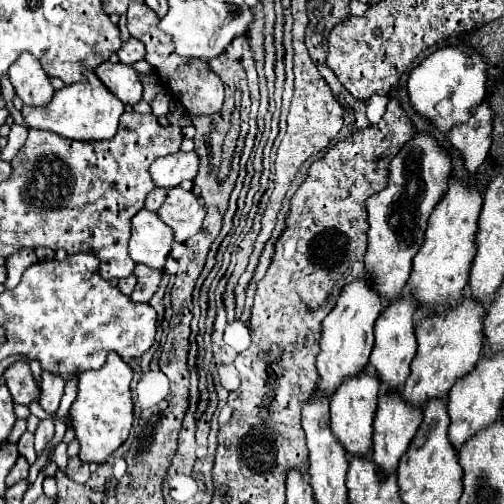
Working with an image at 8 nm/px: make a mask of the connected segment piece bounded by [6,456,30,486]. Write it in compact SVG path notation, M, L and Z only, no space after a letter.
M18 456L14 468L10 470L10 474L8 474L8 478L6 478L6 486L12 486L12 484L16 484L18 480L26 478L26 476L28 476L28 470L30 470L28 460L26 460L24 456Z

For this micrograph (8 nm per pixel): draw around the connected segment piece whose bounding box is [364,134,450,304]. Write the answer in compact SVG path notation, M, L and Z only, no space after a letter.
M418 134L412 138L400 154L390 164L388 188L372 196L368 204L368 252L366 270L370 288L386 302L392 304L400 298L408 274L412 270L412 258L424 242L424 232L428 218L448 190L450 178L450 158L438 146L438 142L428 134Z

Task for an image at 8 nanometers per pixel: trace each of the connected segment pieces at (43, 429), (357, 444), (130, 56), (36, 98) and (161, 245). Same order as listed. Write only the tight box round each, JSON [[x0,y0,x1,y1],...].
[[36,420,54,456],[330,372,380,458],[118,38,146,66],[10,54,54,106],[130,210,174,270]]

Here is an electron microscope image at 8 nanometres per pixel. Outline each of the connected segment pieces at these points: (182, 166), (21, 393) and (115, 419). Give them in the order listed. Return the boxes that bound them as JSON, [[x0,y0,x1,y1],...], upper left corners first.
[[152,152,200,188],[4,362,42,406],[70,354,132,464]]

